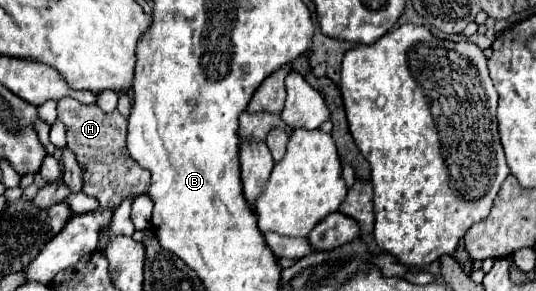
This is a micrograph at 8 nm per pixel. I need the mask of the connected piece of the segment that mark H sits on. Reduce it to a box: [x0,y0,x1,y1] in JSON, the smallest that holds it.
[58,97,150,209]

